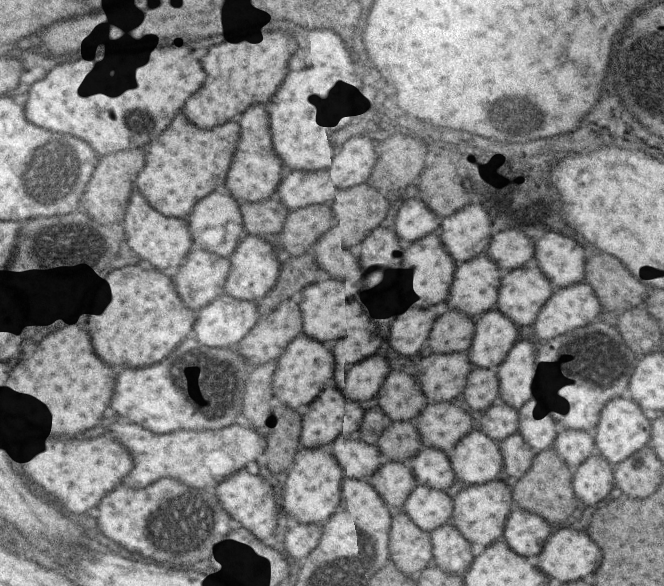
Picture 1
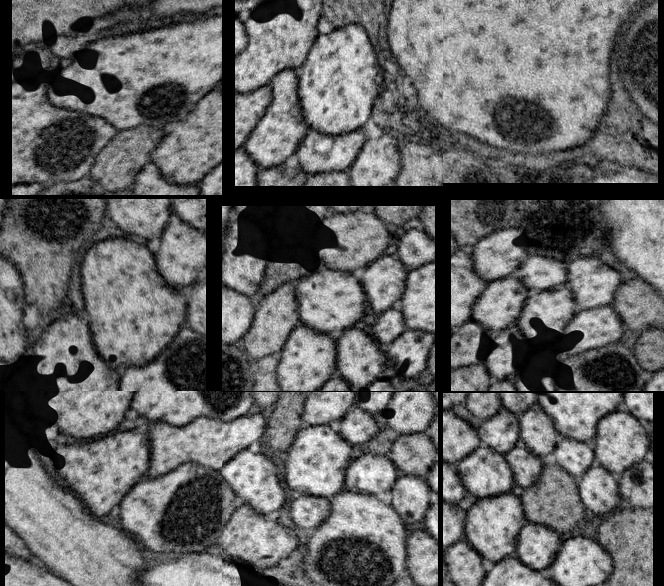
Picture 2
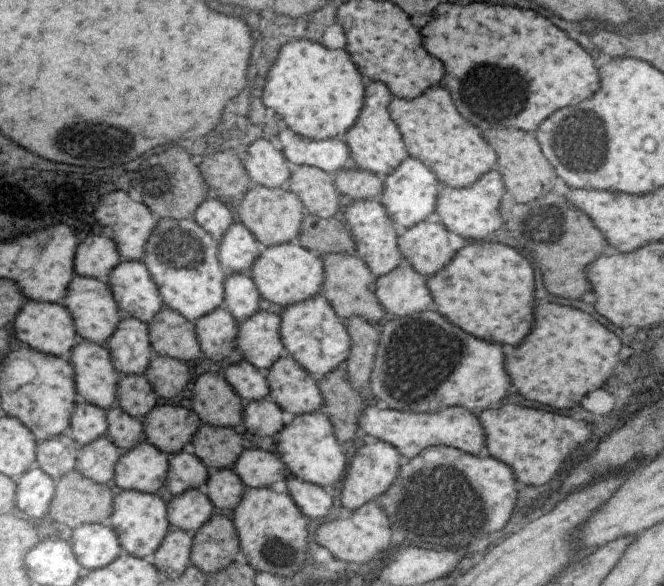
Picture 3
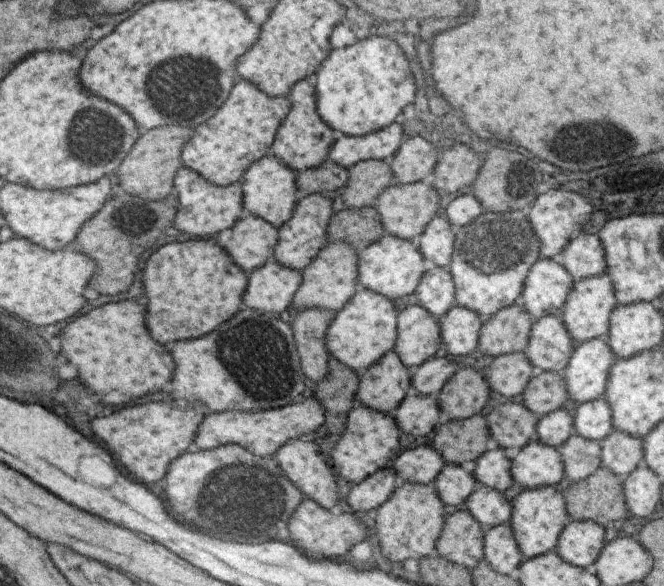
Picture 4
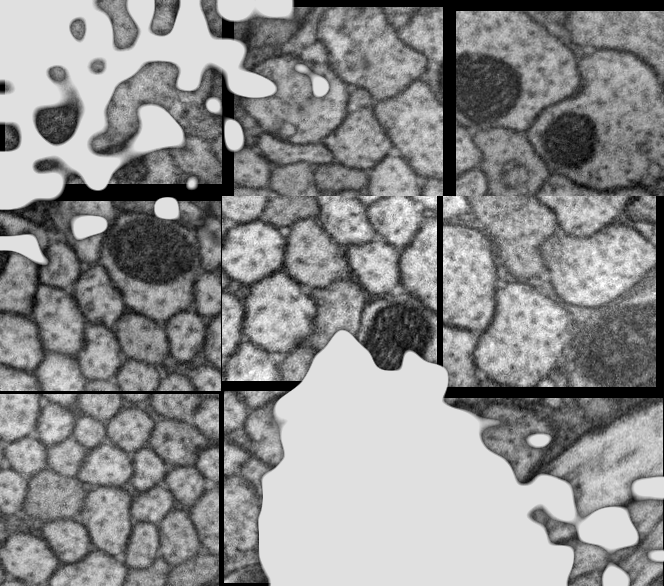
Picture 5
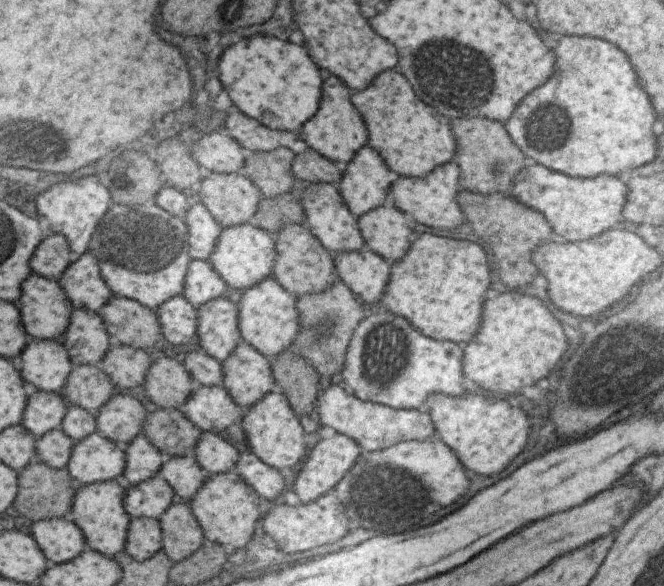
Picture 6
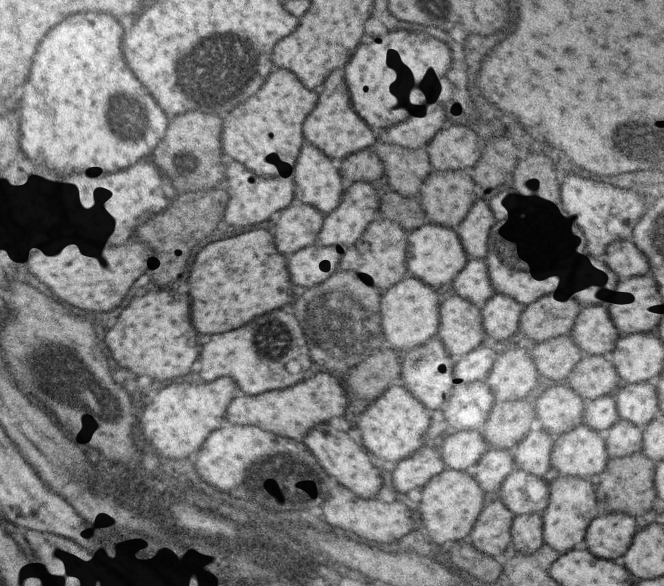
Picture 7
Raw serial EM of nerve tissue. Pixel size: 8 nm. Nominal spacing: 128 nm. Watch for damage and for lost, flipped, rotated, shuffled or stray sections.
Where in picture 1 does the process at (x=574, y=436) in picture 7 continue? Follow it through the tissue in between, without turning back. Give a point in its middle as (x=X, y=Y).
(x=475, y=459)

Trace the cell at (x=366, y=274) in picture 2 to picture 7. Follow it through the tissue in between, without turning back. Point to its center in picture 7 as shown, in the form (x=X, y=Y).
(x=473, y=232)

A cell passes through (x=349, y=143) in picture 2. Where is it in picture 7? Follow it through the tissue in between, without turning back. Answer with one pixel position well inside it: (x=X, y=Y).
(x=418, y=130)

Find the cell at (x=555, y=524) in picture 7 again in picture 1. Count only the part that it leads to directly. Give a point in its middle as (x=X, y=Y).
(x=480, y=513)

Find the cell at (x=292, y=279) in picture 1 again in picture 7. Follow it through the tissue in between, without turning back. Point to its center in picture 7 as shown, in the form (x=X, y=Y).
(x=408, y=213)

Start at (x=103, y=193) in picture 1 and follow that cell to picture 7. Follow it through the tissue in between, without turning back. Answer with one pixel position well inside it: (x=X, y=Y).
(x=193, y=158)

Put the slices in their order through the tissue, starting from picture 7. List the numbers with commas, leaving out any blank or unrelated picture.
7, 6, 5, 4, 3, 2, 1

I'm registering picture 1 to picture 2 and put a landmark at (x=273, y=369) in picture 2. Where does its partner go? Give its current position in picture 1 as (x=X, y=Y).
(x=284, y=369)

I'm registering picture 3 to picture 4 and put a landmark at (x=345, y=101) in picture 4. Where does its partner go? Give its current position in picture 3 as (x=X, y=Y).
(x=318, y=101)

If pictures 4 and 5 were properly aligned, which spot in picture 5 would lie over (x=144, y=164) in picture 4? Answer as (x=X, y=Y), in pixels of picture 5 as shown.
(x=529, y=170)

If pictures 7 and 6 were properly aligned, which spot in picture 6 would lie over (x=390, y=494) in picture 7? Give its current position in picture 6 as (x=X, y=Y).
(x=272, y=495)

